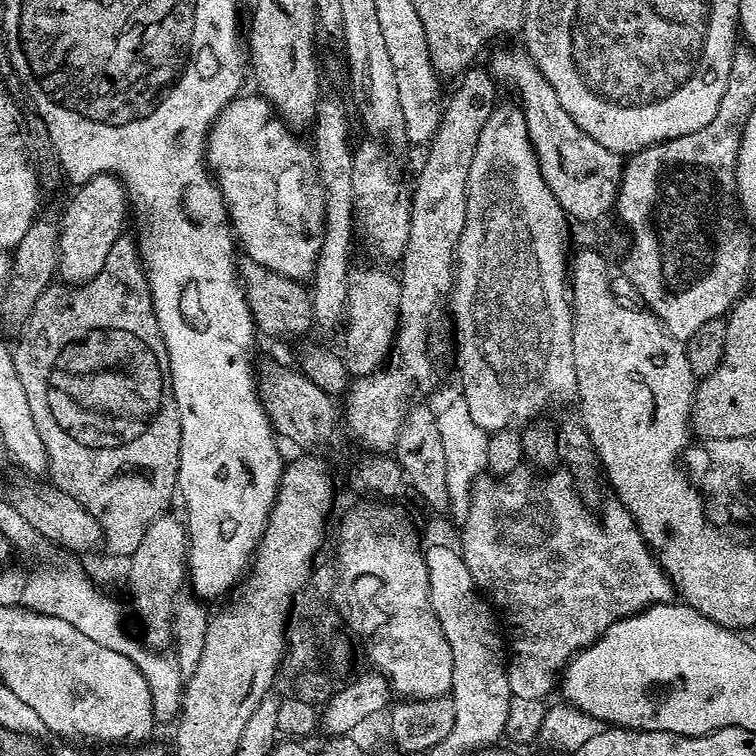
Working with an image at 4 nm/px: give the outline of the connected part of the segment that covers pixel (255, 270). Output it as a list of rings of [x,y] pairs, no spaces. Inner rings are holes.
[[[245,259],[239,265],[244,293],[248,295],[248,305],[257,329],[268,336],[277,336],[280,340],[296,340],[308,331],[313,331],[316,319],[312,305],[311,291],[301,281],[291,280],[274,270],[266,270],[266,266],[258,266],[258,262]]]

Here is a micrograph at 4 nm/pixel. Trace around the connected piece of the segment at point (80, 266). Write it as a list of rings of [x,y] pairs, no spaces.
[[[95,176],[75,189],[72,201],[64,208],[60,225],[60,266],[58,276],[65,285],[79,286],[92,280],[106,266],[110,246],[125,231],[124,219],[130,216],[130,197],[117,176]]]

